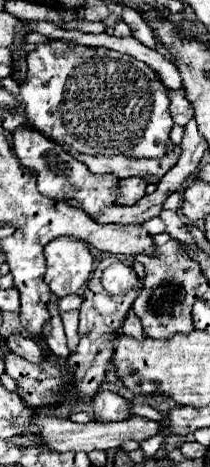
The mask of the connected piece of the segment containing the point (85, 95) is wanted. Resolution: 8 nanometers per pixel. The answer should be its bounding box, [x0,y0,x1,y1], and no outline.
[21,41,173,157]

